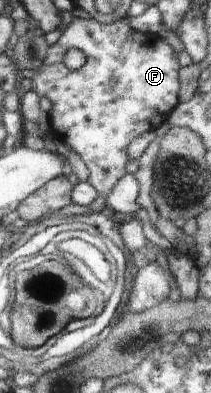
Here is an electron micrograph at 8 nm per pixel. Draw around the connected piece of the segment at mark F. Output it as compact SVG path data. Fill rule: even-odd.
M75 18L69 26L61 28L59 41L48 47L44 63L33 77L32 91L39 98L49 98L53 106L48 112L50 132L81 156L89 170L89 184L105 197L111 193L115 183L128 174L129 143L165 123L179 103L179 54L159 35L133 29L130 18L111 24L101 24L93 18ZM71 47L81 49L86 56L85 65L76 71L70 71L63 65L63 55Z

